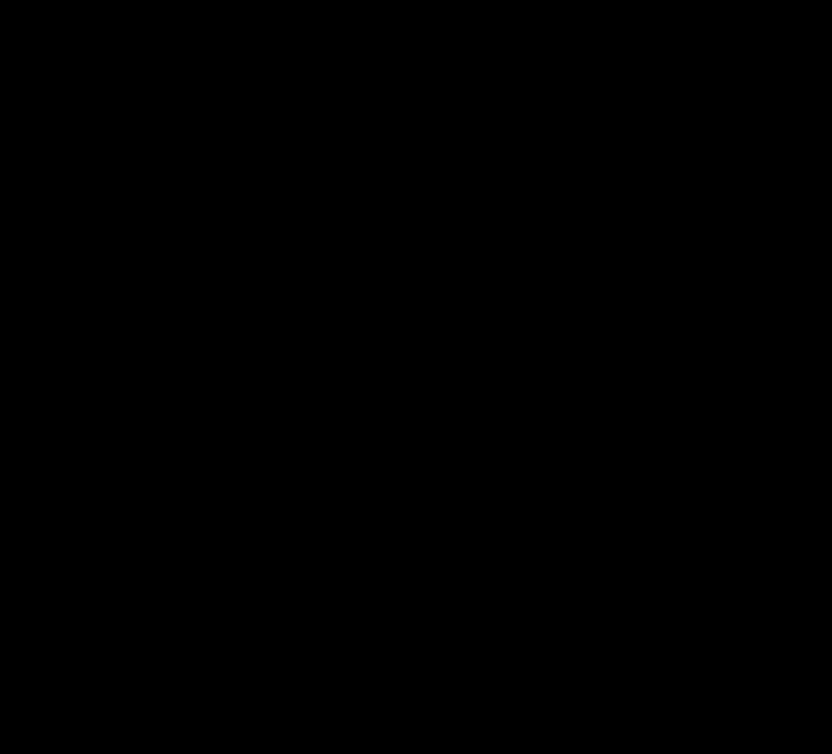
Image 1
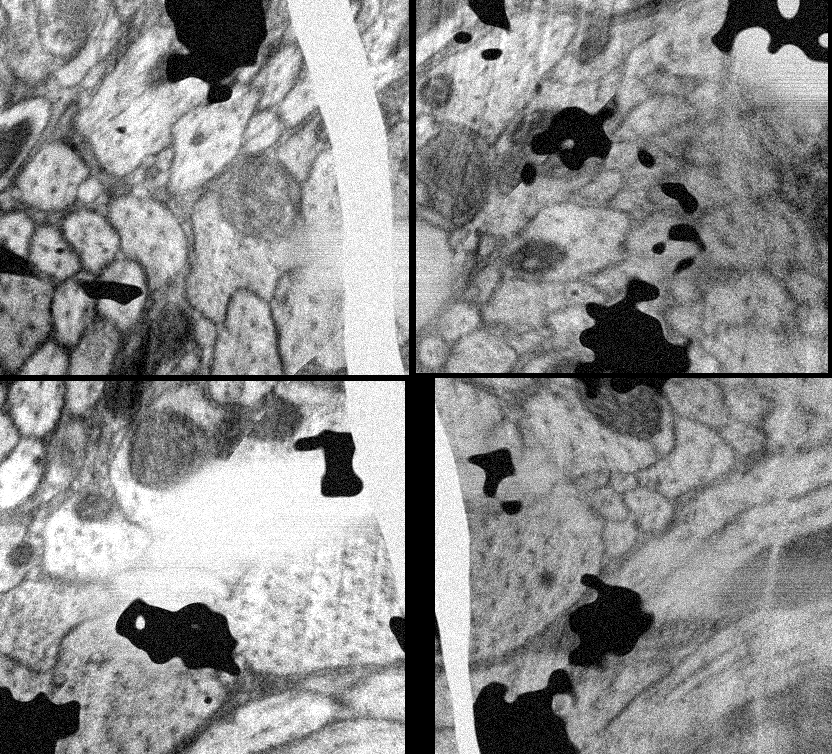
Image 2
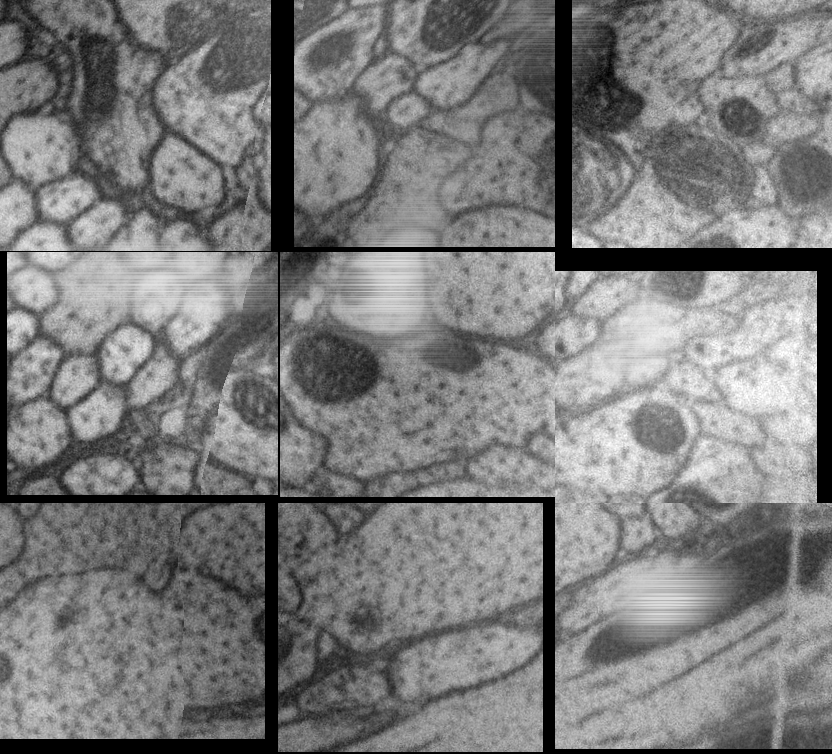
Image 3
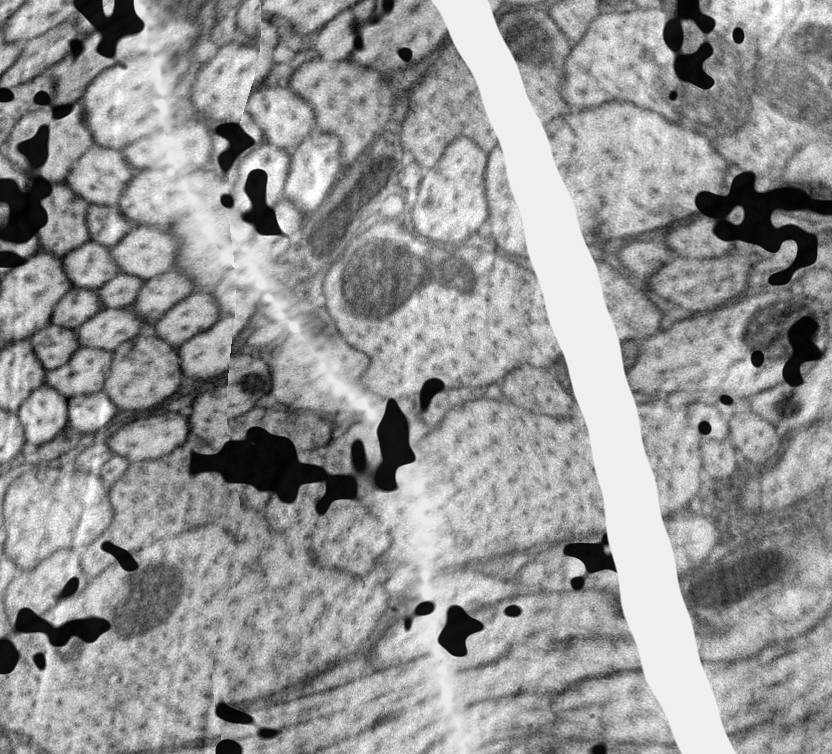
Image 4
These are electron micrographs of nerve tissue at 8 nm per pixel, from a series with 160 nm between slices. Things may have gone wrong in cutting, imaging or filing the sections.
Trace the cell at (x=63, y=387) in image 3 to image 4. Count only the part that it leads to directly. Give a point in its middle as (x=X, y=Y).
(x=195, y=313)

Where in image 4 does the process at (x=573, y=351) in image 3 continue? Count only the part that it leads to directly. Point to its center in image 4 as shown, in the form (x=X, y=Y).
(x=707, y=237)

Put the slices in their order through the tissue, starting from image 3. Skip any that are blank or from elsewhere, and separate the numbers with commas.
3, 4, 2

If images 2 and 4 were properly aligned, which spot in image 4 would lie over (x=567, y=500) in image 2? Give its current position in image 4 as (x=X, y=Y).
(x=659, y=408)

